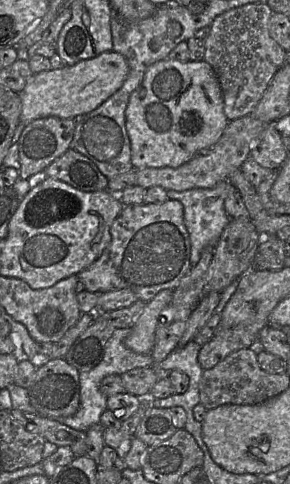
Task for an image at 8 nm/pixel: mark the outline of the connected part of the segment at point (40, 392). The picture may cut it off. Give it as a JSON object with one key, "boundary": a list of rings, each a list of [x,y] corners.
{"boundary":[[[64,358],[49,360],[38,366],[28,391],[38,415],[51,419],[72,416],[80,405],[79,371]]]}

